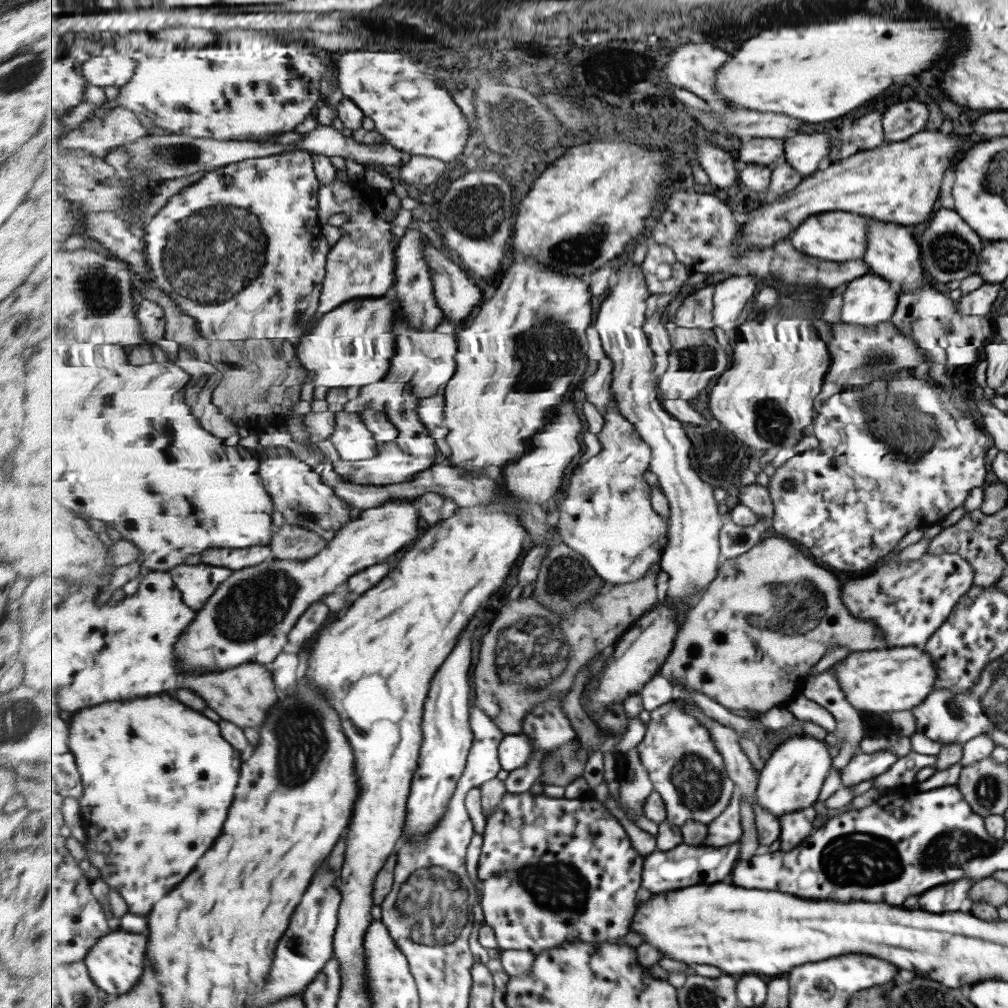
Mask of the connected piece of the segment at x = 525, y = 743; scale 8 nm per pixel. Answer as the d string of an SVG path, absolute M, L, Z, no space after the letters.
M525 734L506 736L500 747L502 769L509 774L515 770L526 768L532 761L534 743Z

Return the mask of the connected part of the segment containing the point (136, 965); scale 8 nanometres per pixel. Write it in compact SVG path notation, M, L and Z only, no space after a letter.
M113 930L97 942L85 958L90 975L97 986L108 994L125 995L144 976L148 958L148 934Z

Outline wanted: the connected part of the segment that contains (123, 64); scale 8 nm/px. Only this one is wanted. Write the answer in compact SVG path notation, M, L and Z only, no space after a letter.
M104 52L93 57L86 57L82 62L82 74L87 84L93 86L125 86L135 76L137 62L131 58Z

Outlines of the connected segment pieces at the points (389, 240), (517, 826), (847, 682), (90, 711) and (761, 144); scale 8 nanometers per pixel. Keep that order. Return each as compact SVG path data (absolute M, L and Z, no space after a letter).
M335 180L329 185L322 185L321 197L319 200L319 216L323 223L327 223L327 218L333 214L343 212L347 214L347 222L341 227L344 231L342 237L330 248L328 255L328 273L324 280L324 288L321 294L321 307L319 315L327 314L329 311L335 310L345 304L345 302L353 301L354 299L379 299L385 297L387 290L391 290L395 286L396 275L396 251L398 250L399 242L395 242L393 236L393 220L397 218L397 213L387 210L383 197L377 189L369 186L365 180Z
M530 791L523 794L507 792L501 798L501 802L497 804L497 810L486 817L485 833L483 834L484 844L477 864L477 874L481 880L480 904L484 914L483 922L493 927L500 951L524 950L534 952L537 955L539 952L563 944L565 940L573 942L579 938L577 941L601 943L615 941L615 938L621 938L630 931L633 916L637 912L637 894L642 887L645 857L633 848L625 826L601 804L601 801L585 802L583 798L555 798L544 794L532 794Z
M920 647L877 649L848 653L833 665L833 678L843 690L845 700L857 712L873 712L879 716L911 710L931 693L935 686L934 661Z
M171 693L163 694L163 696L151 696L151 698L149 696L147 698L132 697L131 700L123 700L123 702L105 702L101 706L87 708L87 710L81 710L79 714L73 714L73 720L69 726L70 752L75 756L84 785L83 796L71 809L72 828L78 828L85 832L85 841L88 843L85 847L77 849L77 852L97 867L102 880L126 901L127 912L148 916L153 910L153 904L157 904L167 892L171 892L177 884L181 884L187 878L187 874L191 874L191 870L197 866L197 860L201 860L205 856L205 852L211 850L215 840L223 834L229 808L235 800L235 790L240 785L241 770L244 764L241 751L224 738L219 722L213 722L211 718L202 714L202 711L195 711L186 706L181 699Z
M784 138L746 139L738 153L739 163L757 163L772 167L785 155Z

